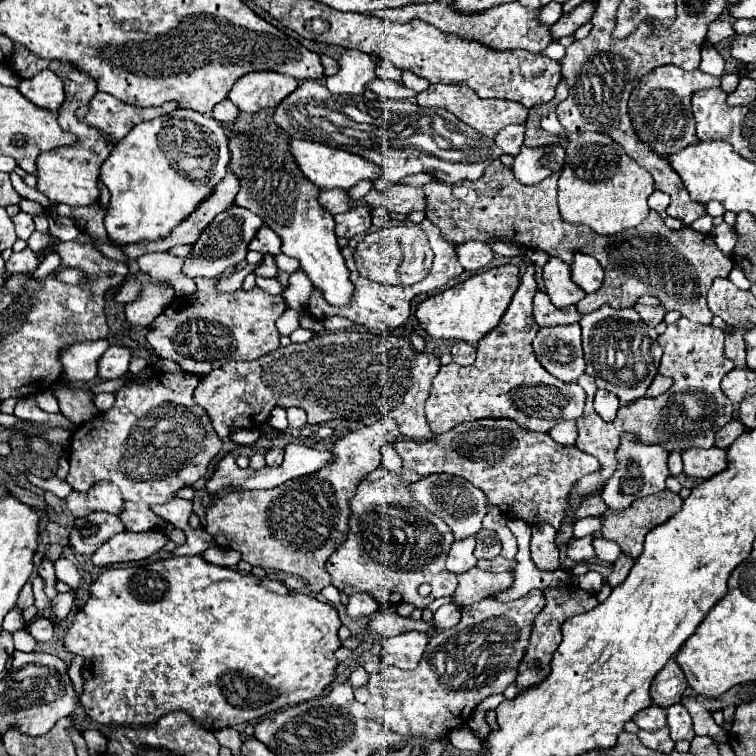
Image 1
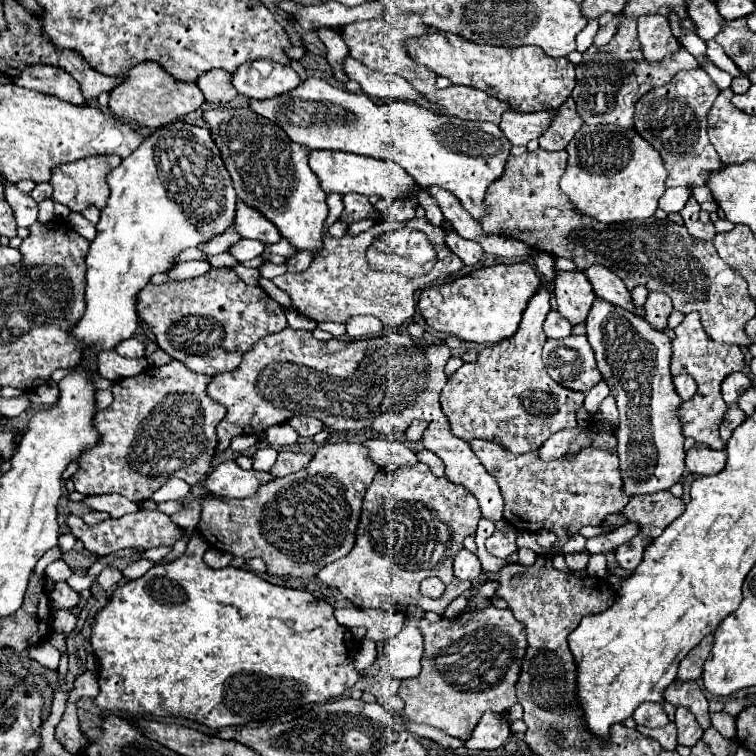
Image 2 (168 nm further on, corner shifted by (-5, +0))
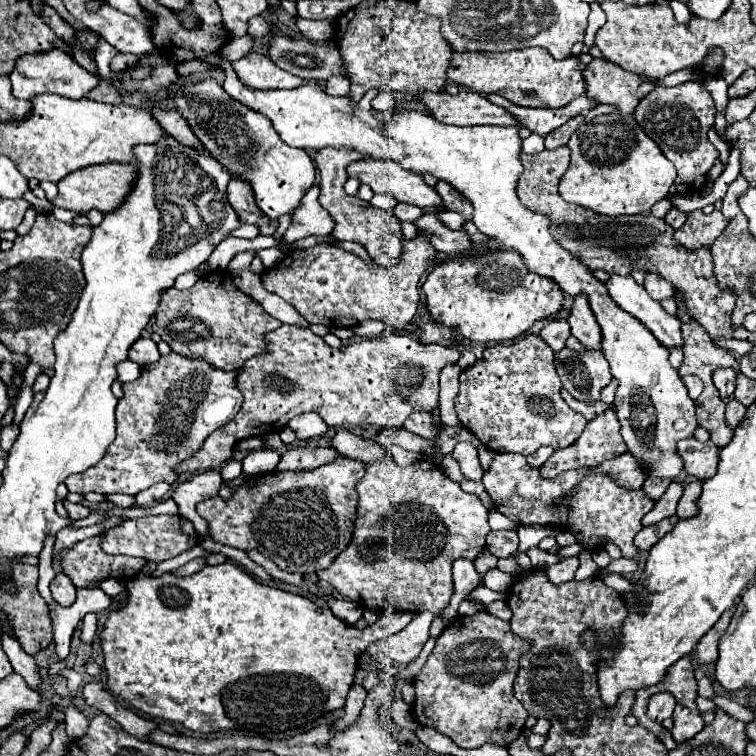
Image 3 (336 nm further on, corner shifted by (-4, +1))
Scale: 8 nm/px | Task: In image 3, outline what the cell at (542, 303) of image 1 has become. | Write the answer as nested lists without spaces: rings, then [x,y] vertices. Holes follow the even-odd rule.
[[[552,319],[546,323],[546,327],[540,331],[540,337],[548,343],[548,347],[558,353],[560,349],[566,347],[566,339],[570,337],[570,325],[560,319]]]

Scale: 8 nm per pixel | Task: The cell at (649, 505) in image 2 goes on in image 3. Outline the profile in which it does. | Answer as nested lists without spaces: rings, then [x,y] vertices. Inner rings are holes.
[[[650,477],[646,483],[644,483],[644,491],[654,499],[654,501],[658,501],[664,493],[666,493],[666,489],[668,489],[668,485],[670,485],[670,481],[668,479],[662,479],[662,477]]]

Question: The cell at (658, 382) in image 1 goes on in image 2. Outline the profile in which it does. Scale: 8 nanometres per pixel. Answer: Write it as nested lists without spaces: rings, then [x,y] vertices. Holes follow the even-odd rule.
[[[673,376],[673,386],[675,386],[679,398],[683,398],[683,400],[691,398],[695,394],[695,388],[697,388],[695,380],[691,376]]]

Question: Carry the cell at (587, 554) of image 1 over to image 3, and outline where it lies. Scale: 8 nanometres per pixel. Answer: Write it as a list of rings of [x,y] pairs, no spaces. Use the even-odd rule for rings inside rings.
[[[568,557],[552,567],[546,567],[546,575],[548,575],[548,581],[552,581],[554,585],[560,585],[574,579],[576,569],[578,569],[578,557]]]

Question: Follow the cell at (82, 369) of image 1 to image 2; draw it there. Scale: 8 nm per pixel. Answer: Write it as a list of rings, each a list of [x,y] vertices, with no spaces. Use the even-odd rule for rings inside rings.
[[[105,350],[97,354],[97,372],[103,378],[109,380],[121,380],[121,378],[129,378],[135,374],[141,374],[147,368],[147,360],[139,358],[139,360],[125,360],[123,356],[119,356],[115,350]]]

